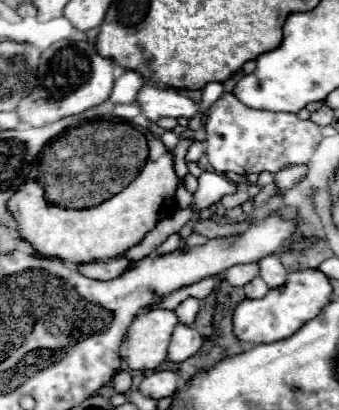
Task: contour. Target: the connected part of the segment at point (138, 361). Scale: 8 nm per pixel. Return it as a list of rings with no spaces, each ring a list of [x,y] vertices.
[[[149,310],[137,316],[127,330],[125,358],[131,370],[155,370],[167,358],[167,346],[177,324],[173,310]]]

